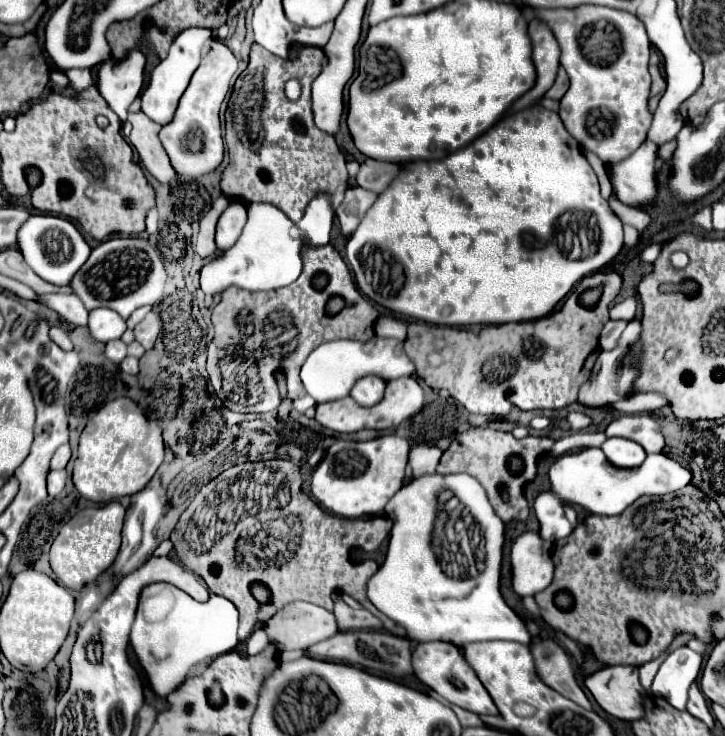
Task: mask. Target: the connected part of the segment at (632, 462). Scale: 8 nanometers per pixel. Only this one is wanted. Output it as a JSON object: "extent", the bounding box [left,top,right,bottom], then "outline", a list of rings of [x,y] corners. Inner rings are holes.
{"extent":[602,438,646,468],"outline":[[[608,438],[602,444],[606,458],[618,468],[636,468],[644,462],[646,452],[640,444],[626,438]]]}

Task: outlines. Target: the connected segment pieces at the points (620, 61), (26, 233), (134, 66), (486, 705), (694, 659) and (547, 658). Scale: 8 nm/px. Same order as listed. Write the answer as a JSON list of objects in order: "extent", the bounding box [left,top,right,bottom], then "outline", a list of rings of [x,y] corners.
[{"extent":[524,4,654,164],"outline":[[[582,4],[582,6],[578,6],[578,8],[552,8],[552,10],[524,8],[524,16],[526,16],[528,20],[532,20],[534,16],[538,16],[540,20],[544,20],[544,22],[552,28],[552,32],[554,32],[554,36],[556,36],[556,40],[558,40],[558,44],[560,44],[560,48],[562,48],[560,64],[566,68],[566,72],[568,72],[568,76],[570,76],[570,88],[568,88],[568,92],[564,94],[564,98],[560,100],[560,112],[558,112],[558,114],[560,114],[560,118],[562,118],[566,130],[568,130],[586,150],[594,152],[604,164],[616,164],[618,160],[624,160],[626,156],[630,156],[630,154],[646,140],[646,132],[648,132],[648,128],[652,126],[652,118],[654,118],[654,114],[652,114],[650,108],[648,108],[650,84],[652,84],[652,80],[650,80],[650,72],[648,72],[650,40],[648,40],[648,36],[646,36],[644,24],[642,24],[634,14],[630,14],[630,12],[622,12],[622,10],[614,10],[614,8],[606,8],[606,6],[594,6],[594,4]]]},{"extent":[18,214,92,286],"outline":[[[50,214],[30,216],[28,222],[18,232],[18,244],[20,244],[20,252],[26,264],[42,280],[56,284],[56,286],[66,286],[92,252],[92,248],[88,246],[80,230],[70,220],[62,216],[50,216]]]},{"extent":[96,48,146,122],"outline":[[[132,48],[126,54],[126,58],[122,60],[110,58],[98,70],[96,88],[122,122],[128,116],[128,106],[134,102],[134,98],[142,90],[144,64],[146,64],[144,54],[138,48]]]},{"extent":[412,642,498,714],"outline":[[[424,642],[418,644],[412,652],[412,666],[414,674],[428,684],[434,692],[438,692],[450,704],[466,708],[476,714],[498,714],[496,704],[492,702],[490,694],[486,692],[484,684],[476,678],[476,672],[468,666],[462,650],[450,642]]]},{"extent":[651,648,702,710],"outline":[[[678,648],[668,656],[653,680],[651,692],[655,697],[668,700],[674,708],[686,710],[688,688],[700,674],[702,656],[690,648]]]},{"extent":[532,638,592,710],"outline":[[[552,638],[542,640],[540,644],[532,646],[532,654],[534,654],[536,670],[538,670],[540,678],[550,688],[554,688],[556,692],[560,692],[566,698],[572,698],[582,708],[592,710],[590,700],[586,698],[582,688],[576,684],[574,670],[572,670],[566,650],[556,640],[552,640]]]}]

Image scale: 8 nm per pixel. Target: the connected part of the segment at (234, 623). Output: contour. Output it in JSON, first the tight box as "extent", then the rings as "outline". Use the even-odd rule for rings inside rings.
{"extent":[130,582,238,698],"outline":[[[154,582],[142,588],[132,624],[130,644],[138,656],[138,662],[148,674],[152,690],[166,698],[178,684],[184,682],[188,670],[206,660],[230,652],[238,646],[238,610],[224,596],[210,594],[208,602],[196,602],[184,590]]]}

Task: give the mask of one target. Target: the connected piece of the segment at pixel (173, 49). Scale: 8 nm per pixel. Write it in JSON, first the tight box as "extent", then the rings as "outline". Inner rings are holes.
{"extent":[141,28,212,124],"outline":[[[188,28],[184,32],[180,32],[174,40],[174,44],[170,46],[170,52],[168,56],[152,70],[152,76],[150,76],[150,82],[148,82],[148,88],[141,93],[141,110],[154,122],[158,124],[168,124],[176,112],[176,106],[178,106],[178,100],[180,96],[184,94],[194,70],[198,68],[200,64],[200,50],[204,46],[204,42],[212,36],[212,30],[208,28]]]}

